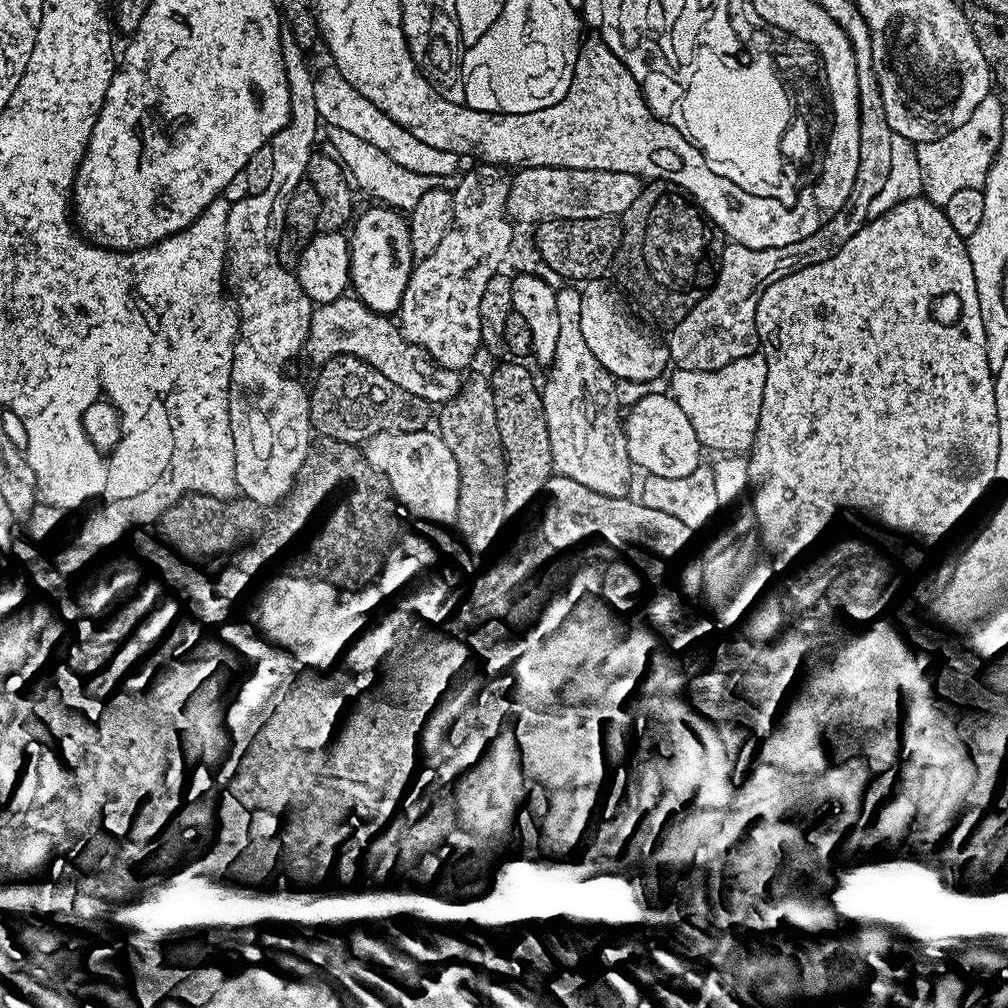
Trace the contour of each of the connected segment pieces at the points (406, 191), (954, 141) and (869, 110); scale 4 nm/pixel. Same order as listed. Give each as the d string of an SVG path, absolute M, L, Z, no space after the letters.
M332 126L327 131L326 143L337 150L336 159L354 181L355 187L359 191L361 188L362 191L369 192L376 199L373 201L397 210L411 210L414 206L418 206L418 198L422 198L426 190L434 187L433 177L426 174L414 174L414 170L406 170L398 166L398 162L382 154L378 146L370 146L370 142L363 140L351 127Z
M990 94L978 102L970 118L958 129L950 131L945 137L934 138L934 142L916 145L926 199L943 206L957 190L983 189L992 161L1000 151L1005 127L1004 108L996 94Z
M869 27L864 28L864 44L868 44L868 72L872 72L872 88L868 88L868 96L864 96L864 88L859 92L859 134L858 134L858 170L854 174L854 186L850 190L850 198L820 229L790 246L781 248L747 248L735 242L725 243L716 269L716 280L706 295L693 306L690 314L682 318L667 333L668 359L676 368L709 372L718 370L734 358L746 358L758 351L756 335L756 303L758 298L778 278L805 268L818 262L826 262L858 230L870 217L870 202L874 202L886 183L890 174L890 138L893 133L888 122L881 96L881 88L874 66L873 40Z

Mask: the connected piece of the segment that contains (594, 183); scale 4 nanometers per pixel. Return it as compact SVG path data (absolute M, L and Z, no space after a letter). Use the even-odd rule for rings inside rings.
M522 168L515 175L508 186L506 212L517 225L535 226L542 220L585 220L607 216L620 218L633 205L634 198L638 198L642 189L641 177L614 170Z

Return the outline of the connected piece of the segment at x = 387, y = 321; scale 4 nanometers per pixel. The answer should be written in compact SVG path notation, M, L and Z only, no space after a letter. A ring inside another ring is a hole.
M345 294L334 302L313 307L306 356L316 366L335 356L353 356L378 370L378 374L386 374L386 378L390 378L394 386L402 386L402 390L418 394L418 398L433 406L447 404L460 393L462 387L460 372L440 367L429 352L407 340L395 319L383 312L370 310L370 306L366 306L352 294Z

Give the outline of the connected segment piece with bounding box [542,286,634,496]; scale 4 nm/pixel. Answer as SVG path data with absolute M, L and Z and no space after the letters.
M564 286L556 293L558 306L558 346L556 357L552 360L548 376L548 385L543 385L544 413L546 426L550 430L550 454L552 467L559 475L574 478L574 482L582 482L582 486L590 486L590 490L598 490L598 494L607 496L628 496L628 487L632 484L634 465L628 447L622 423L622 407L615 394L616 380L594 358L590 346L586 346L586 338L582 334L582 298L581 289L576 286Z

